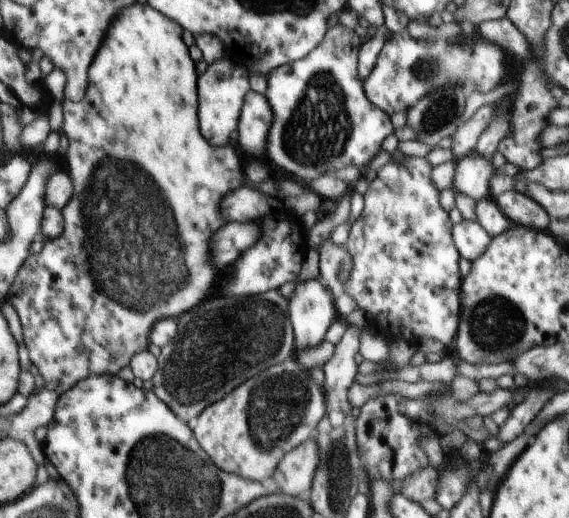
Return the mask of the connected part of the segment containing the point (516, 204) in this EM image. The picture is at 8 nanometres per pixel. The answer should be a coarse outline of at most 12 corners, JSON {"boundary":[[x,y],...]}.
{"boundary":[[533,198],[494,199],[513,225],[547,231],[552,218]]}

